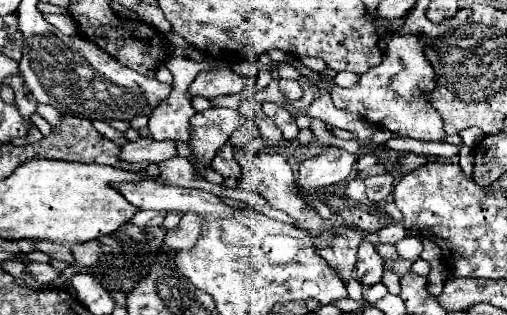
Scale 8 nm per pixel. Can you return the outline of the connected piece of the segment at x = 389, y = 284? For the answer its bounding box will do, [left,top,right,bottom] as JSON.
[382,271,400,295]

